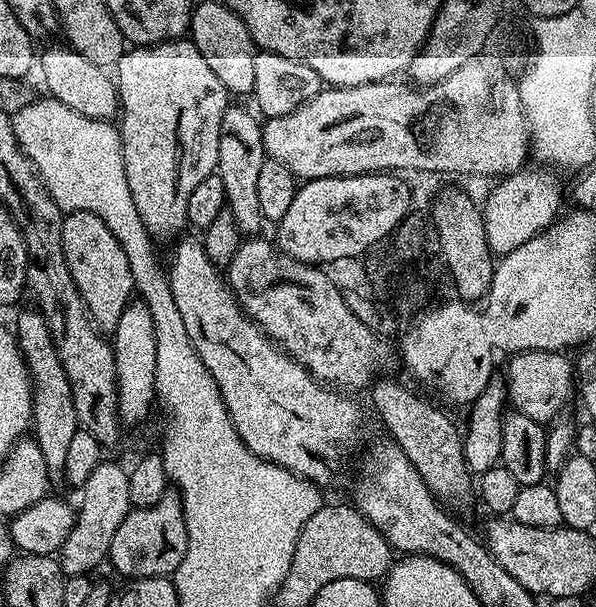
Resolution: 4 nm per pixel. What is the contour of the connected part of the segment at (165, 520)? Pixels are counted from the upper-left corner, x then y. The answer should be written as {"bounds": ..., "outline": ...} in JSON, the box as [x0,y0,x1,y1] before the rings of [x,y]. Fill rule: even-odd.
{"bounds":[107,489,187,580],"outline":[[[169,489],[157,501],[157,505],[148,507],[136,507],[117,525],[117,533],[113,533],[113,545],[109,545],[107,559],[115,566],[119,575],[124,575],[124,580],[137,579],[165,579],[174,576],[175,570],[181,565],[181,561],[187,552],[187,530],[185,529],[185,513],[183,502],[178,491]]]}

